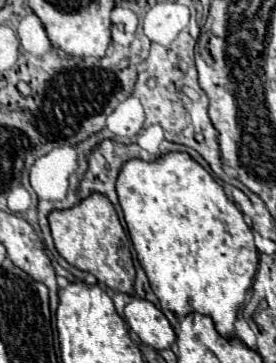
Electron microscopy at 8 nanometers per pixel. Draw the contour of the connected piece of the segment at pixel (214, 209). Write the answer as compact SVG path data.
M167 152L153 162L127 160L119 172L117 196L139 264L145 270L159 304L179 318L189 312L207 314L213 318L221 336L235 336L233 324L237 310L251 292L259 252L253 244L251 228L245 224L241 210L225 196L223 186L187 152Z

